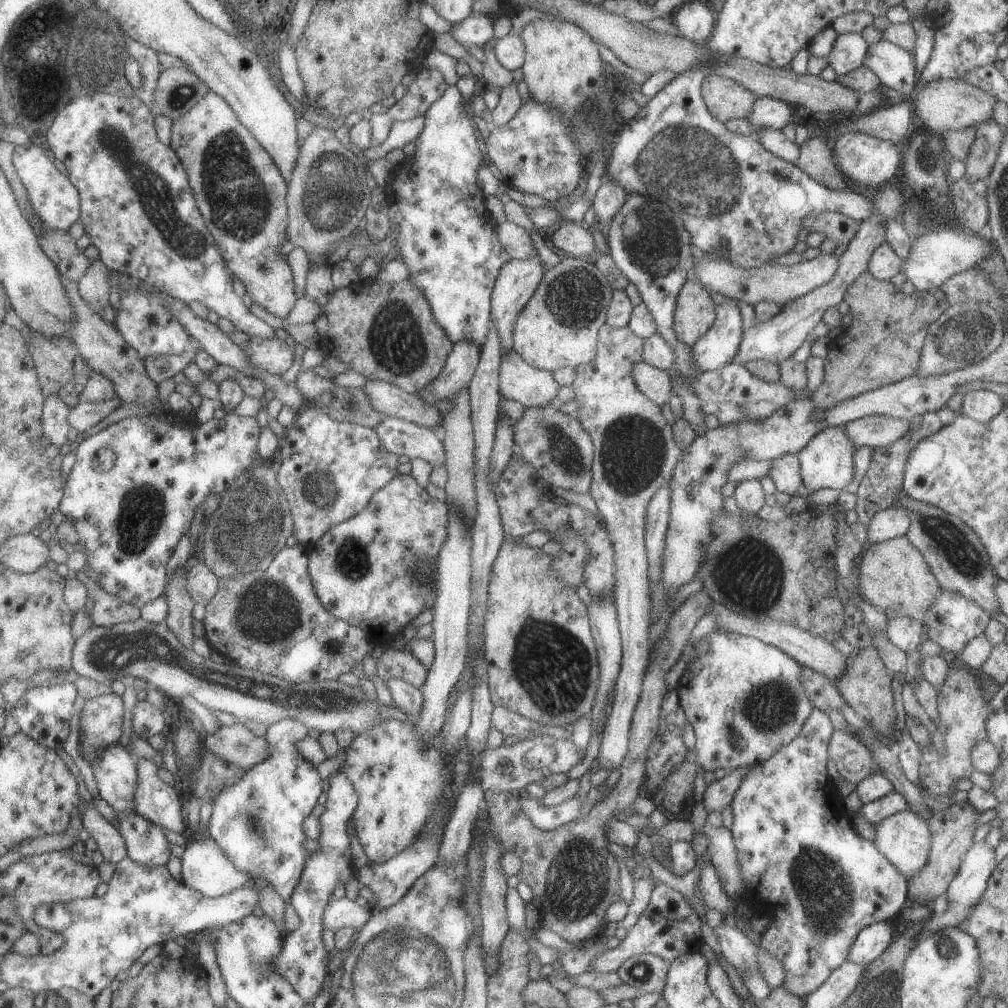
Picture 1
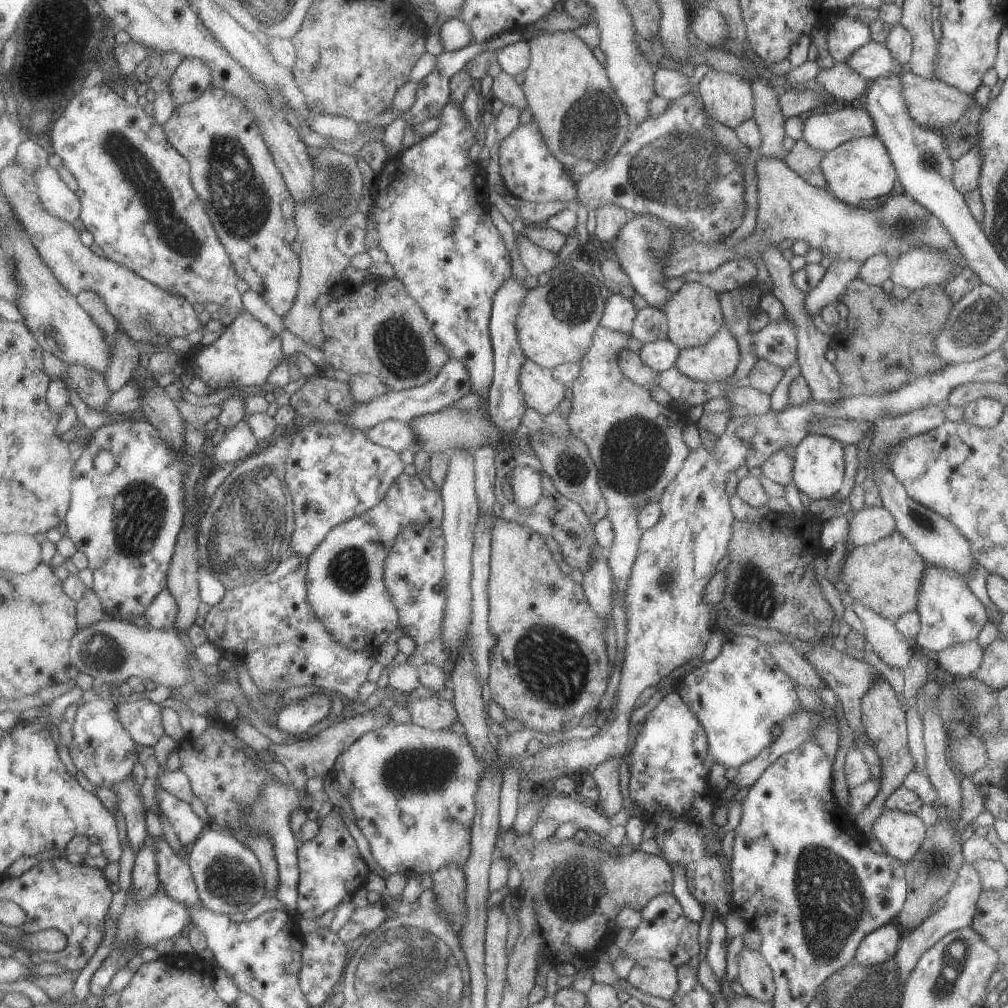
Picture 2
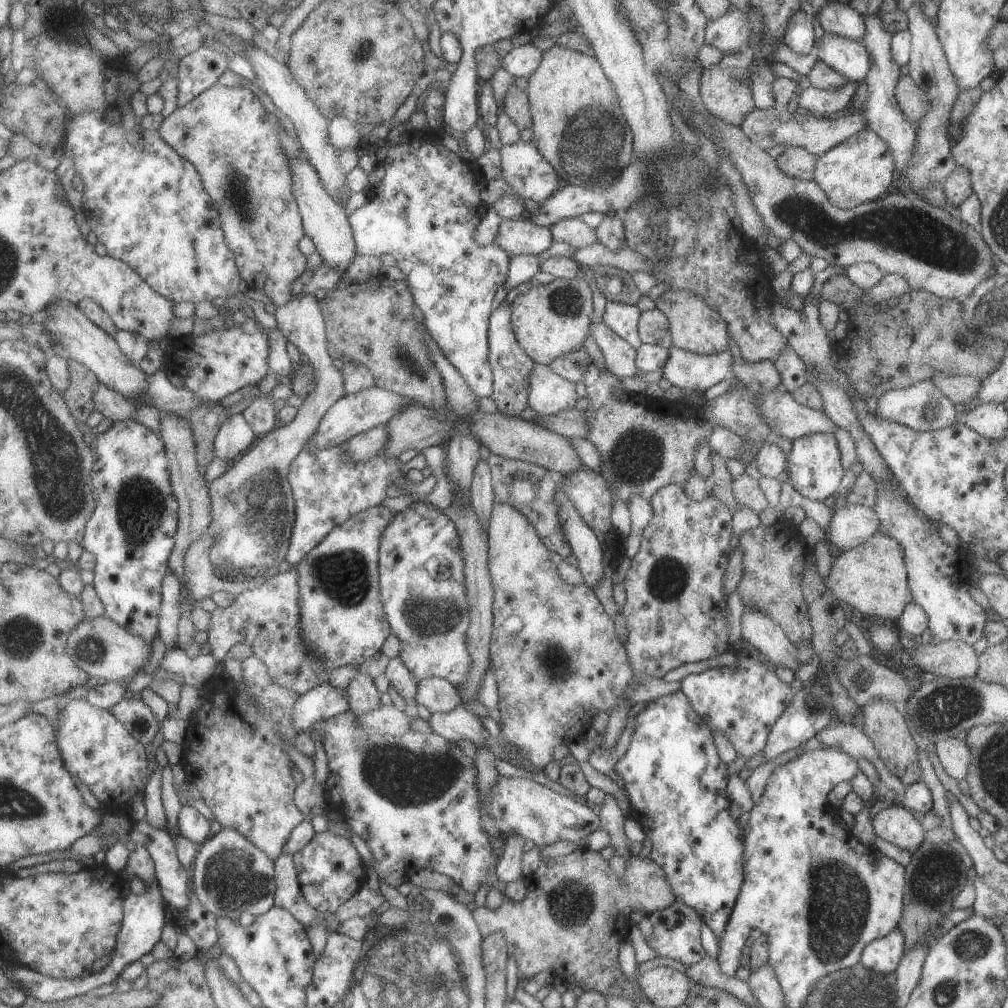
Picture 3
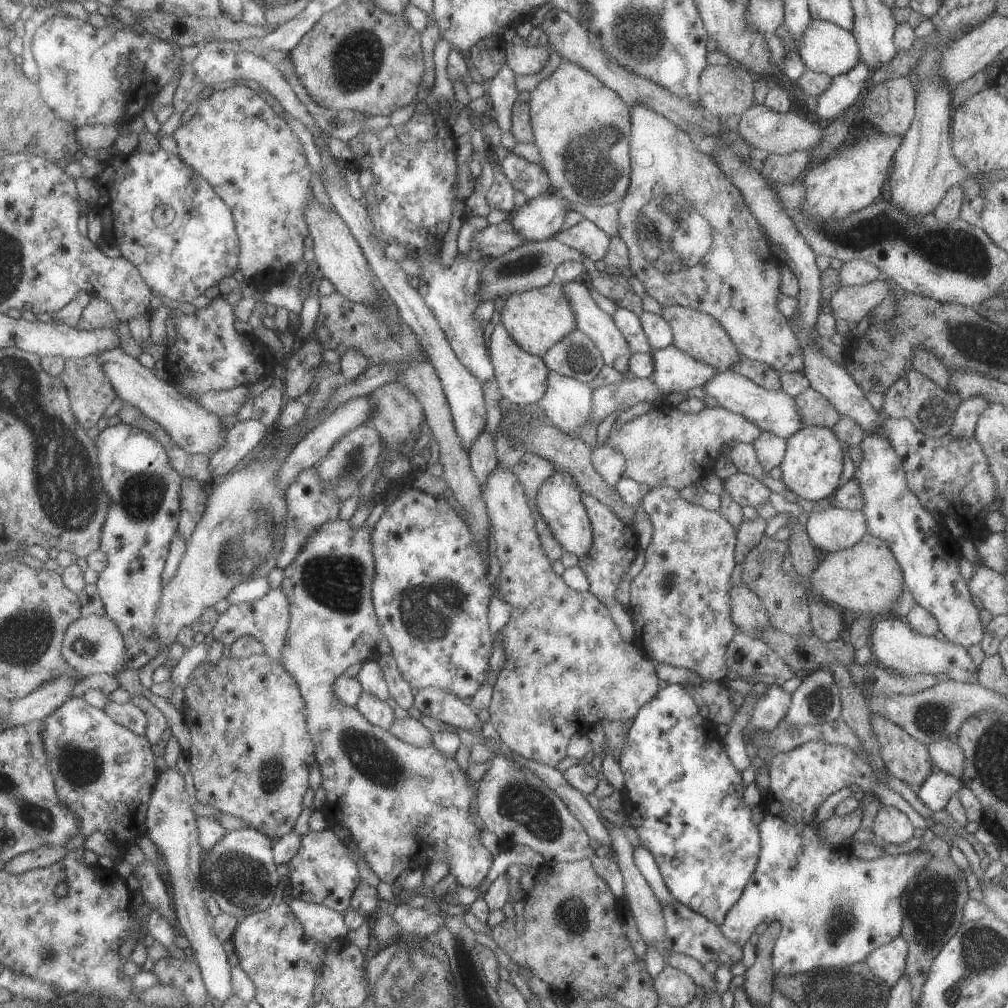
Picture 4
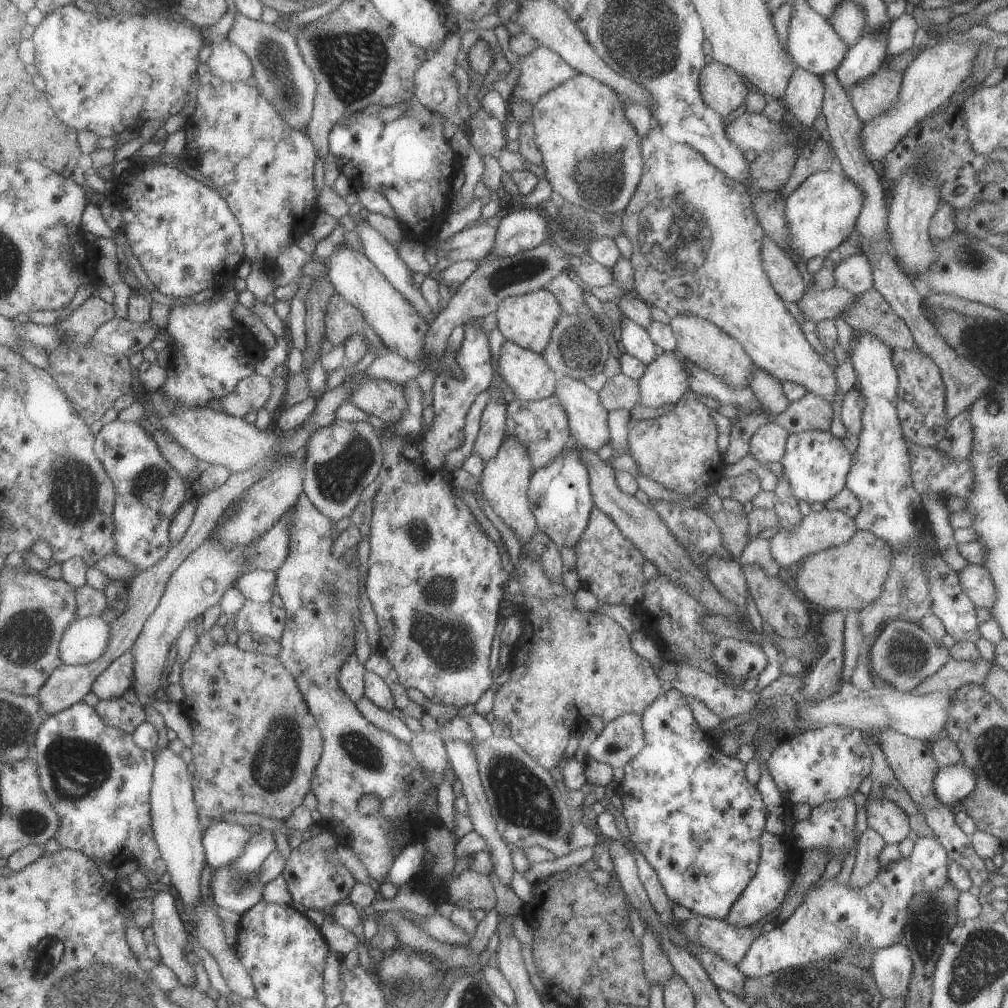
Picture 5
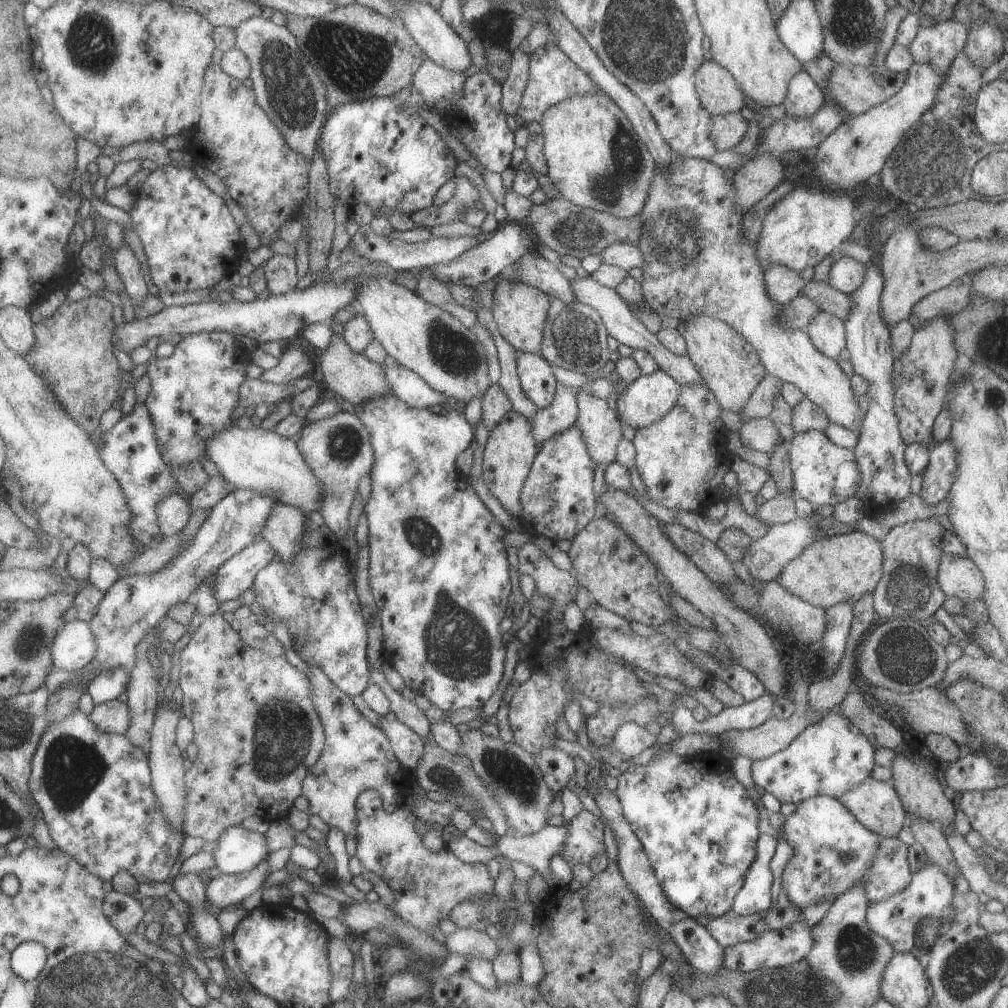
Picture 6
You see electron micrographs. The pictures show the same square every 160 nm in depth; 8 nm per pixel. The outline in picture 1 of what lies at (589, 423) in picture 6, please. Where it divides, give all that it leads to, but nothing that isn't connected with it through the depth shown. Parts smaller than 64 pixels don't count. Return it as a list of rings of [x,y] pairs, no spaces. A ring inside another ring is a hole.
[[[515,351],[500,356],[498,391],[500,396],[517,401],[524,408],[553,403],[559,385],[552,372],[529,366]]]

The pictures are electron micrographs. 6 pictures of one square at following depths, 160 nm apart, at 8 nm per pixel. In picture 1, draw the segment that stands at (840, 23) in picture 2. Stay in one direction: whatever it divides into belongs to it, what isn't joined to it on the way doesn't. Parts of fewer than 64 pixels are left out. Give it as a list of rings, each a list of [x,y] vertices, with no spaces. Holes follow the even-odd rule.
[[[837,33],[826,56],[828,65],[836,75],[845,74],[862,64],[867,47],[868,44],[860,33]]]

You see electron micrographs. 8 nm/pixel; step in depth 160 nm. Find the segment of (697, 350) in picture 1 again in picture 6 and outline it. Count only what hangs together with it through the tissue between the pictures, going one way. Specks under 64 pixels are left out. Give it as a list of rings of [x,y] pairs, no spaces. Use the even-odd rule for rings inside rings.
[[[657,368],[653,374],[640,375],[625,387],[616,400],[616,414],[624,426],[644,428],[657,422],[676,404],[680,385]]]

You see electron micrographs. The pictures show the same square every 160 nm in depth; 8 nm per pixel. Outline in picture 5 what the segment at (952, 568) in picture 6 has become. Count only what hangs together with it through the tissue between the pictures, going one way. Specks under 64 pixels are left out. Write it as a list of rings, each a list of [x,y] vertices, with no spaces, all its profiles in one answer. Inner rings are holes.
[[[982,565],[966,566],[958,573],[958,582],[975,607],[990,609],[995,599],[995,588],[988,571]]]

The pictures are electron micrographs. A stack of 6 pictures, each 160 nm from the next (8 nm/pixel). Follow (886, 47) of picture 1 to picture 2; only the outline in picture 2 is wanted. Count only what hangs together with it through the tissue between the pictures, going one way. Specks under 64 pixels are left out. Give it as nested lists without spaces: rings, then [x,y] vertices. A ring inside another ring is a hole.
[[[873,41],[857,48],[847,58],[845,64],[868,82],[875,78],[889,78],[891,74],[901,76],[905,70],[905,67],[895,60],[895,56],[884,45],[876,44]]]

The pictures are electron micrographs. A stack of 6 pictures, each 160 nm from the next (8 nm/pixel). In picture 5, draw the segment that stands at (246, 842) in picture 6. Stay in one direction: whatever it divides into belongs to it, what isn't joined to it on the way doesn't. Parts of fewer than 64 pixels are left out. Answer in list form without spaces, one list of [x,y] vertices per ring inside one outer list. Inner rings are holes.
[[[231,821],[207,822],[202,834],[202,847],[211,870],[228,867],[252,837],[249,830]]]

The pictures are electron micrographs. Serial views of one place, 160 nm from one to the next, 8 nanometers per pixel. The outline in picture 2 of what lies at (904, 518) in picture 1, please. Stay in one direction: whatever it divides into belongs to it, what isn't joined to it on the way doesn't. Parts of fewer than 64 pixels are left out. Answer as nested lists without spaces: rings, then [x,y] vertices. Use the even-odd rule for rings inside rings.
[[[863,506],[847,518],[846,545],[850,547],[873,544],[896,530],[894,519],[884,507]]]

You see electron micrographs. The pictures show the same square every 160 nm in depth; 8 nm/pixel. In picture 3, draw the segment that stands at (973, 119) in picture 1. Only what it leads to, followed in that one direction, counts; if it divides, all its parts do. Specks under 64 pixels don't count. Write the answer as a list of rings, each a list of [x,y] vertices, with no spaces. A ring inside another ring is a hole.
[[[903,72],[895,84],[895,102],[901,114],[911,122],[916,124],[923,118],[923,114],[929,110],[929,100],[927,94],[917,88],[913,80]]]

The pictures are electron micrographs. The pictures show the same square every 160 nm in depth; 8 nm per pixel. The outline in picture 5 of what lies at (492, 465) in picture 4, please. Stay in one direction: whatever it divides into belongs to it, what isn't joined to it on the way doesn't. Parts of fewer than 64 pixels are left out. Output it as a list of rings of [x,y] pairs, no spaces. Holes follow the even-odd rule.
[[[491,397],[481,412],[479,430],[471,452],[478,454],[483,462],[496,453],[506,434],[506,406],[501,399]]]

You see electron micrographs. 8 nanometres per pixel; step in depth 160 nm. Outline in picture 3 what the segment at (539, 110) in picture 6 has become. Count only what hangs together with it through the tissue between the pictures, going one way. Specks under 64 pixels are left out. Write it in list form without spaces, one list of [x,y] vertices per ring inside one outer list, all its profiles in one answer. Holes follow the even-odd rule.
[[[532,43],[515,46],[503,56],[502,68],[514,78],[528,79],[535,72],[535,68],[539,66],[541,54],[542,52]]]

